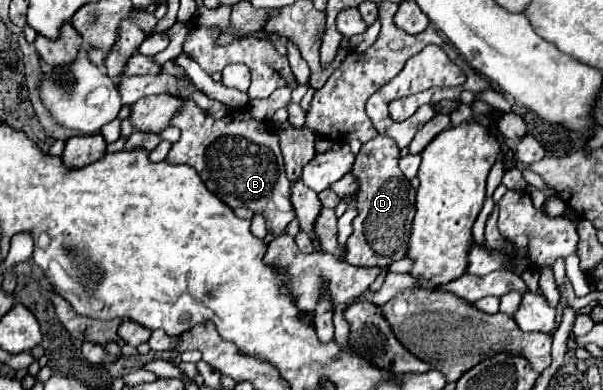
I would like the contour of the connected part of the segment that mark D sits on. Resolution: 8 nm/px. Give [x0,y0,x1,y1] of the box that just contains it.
[347,136,415,266]

